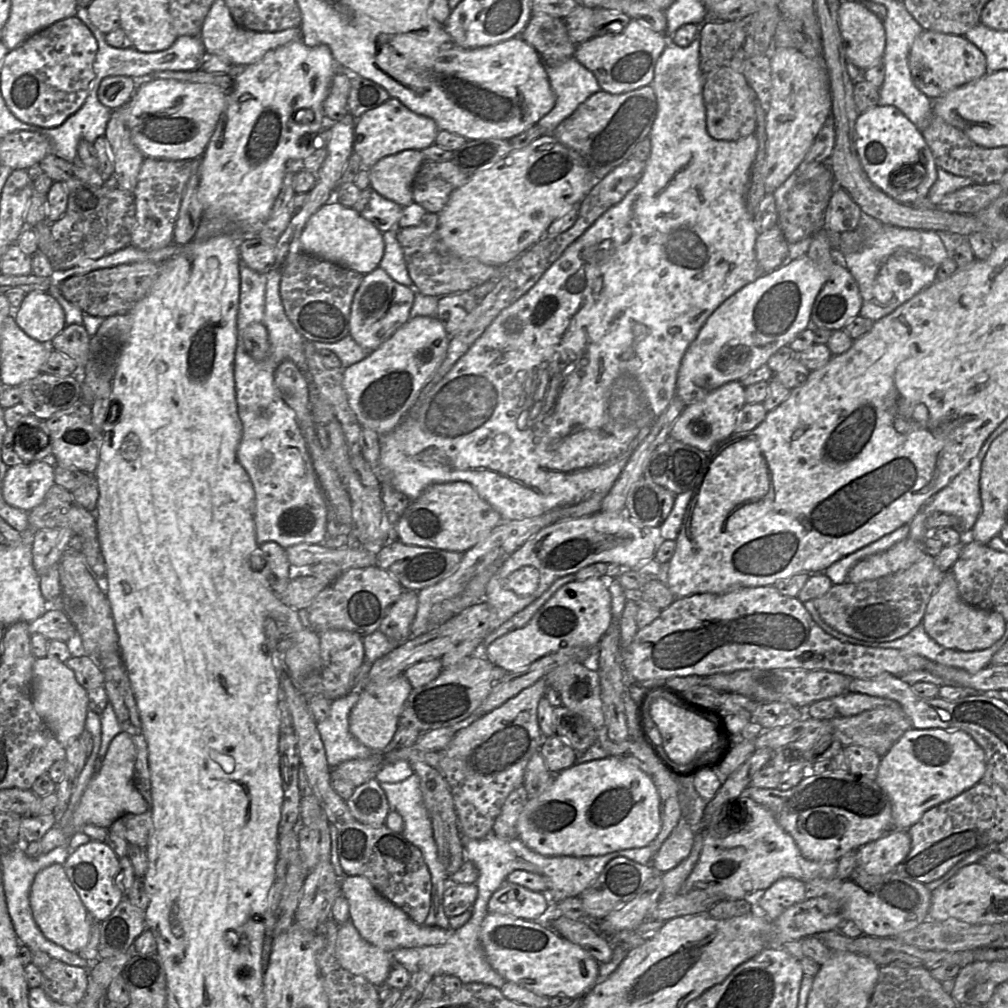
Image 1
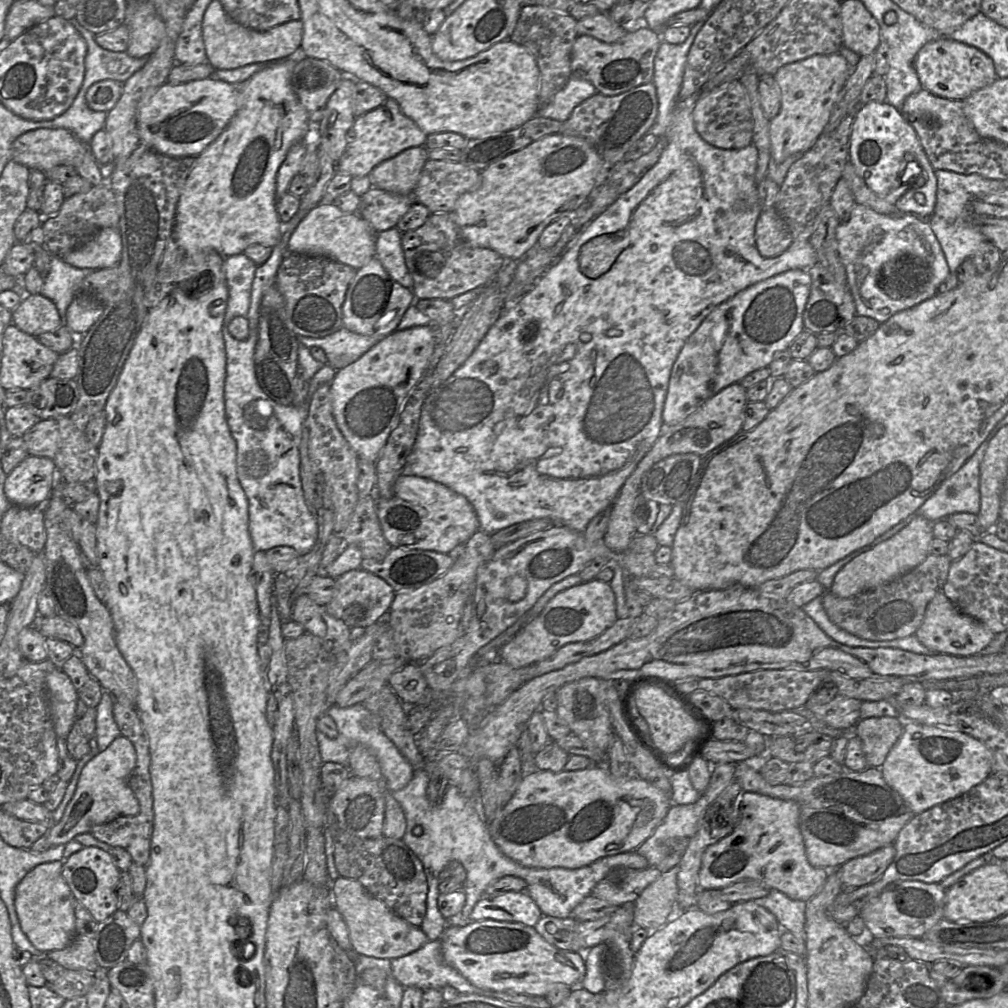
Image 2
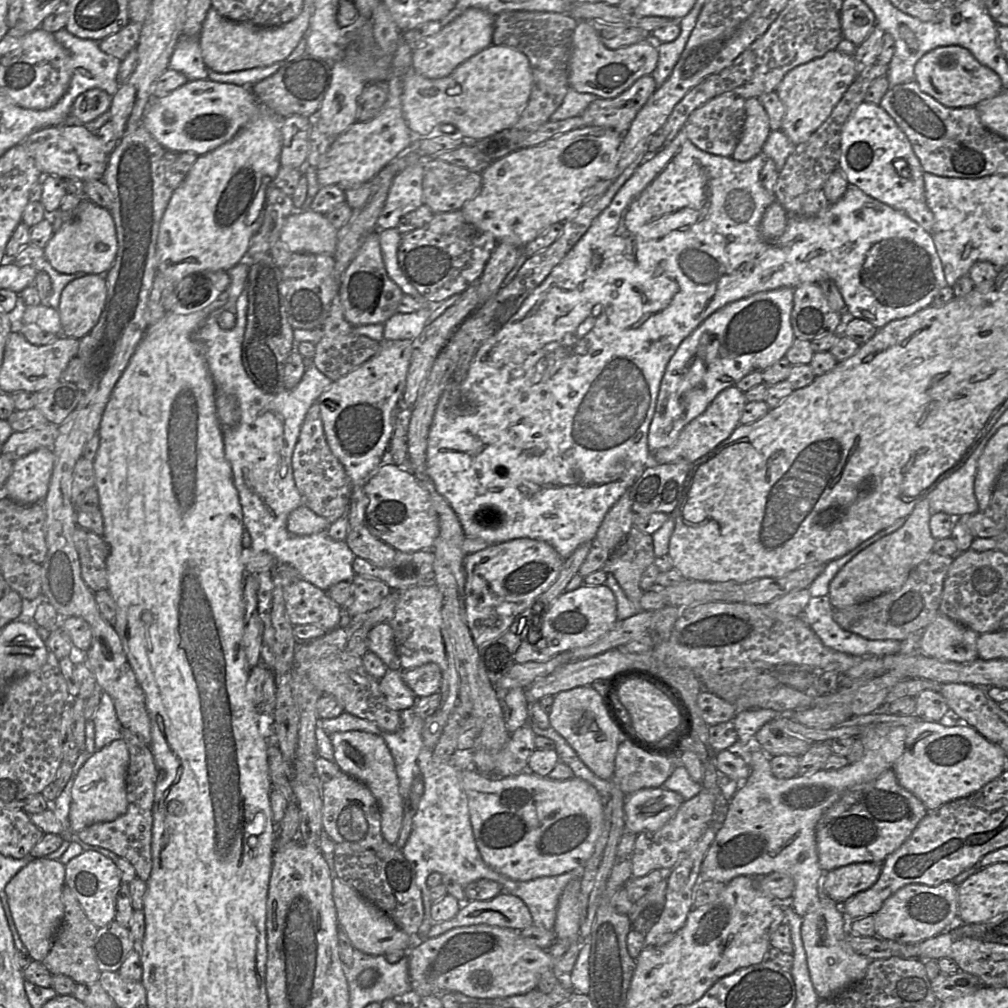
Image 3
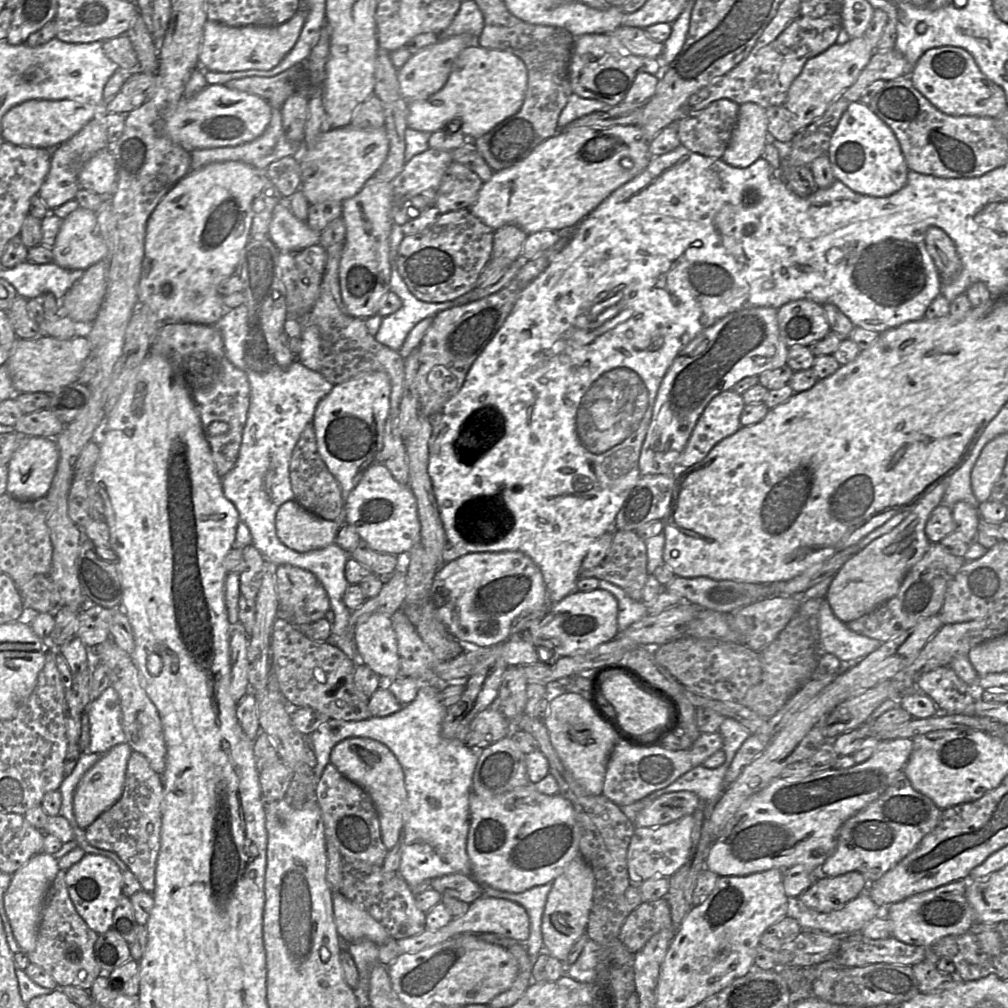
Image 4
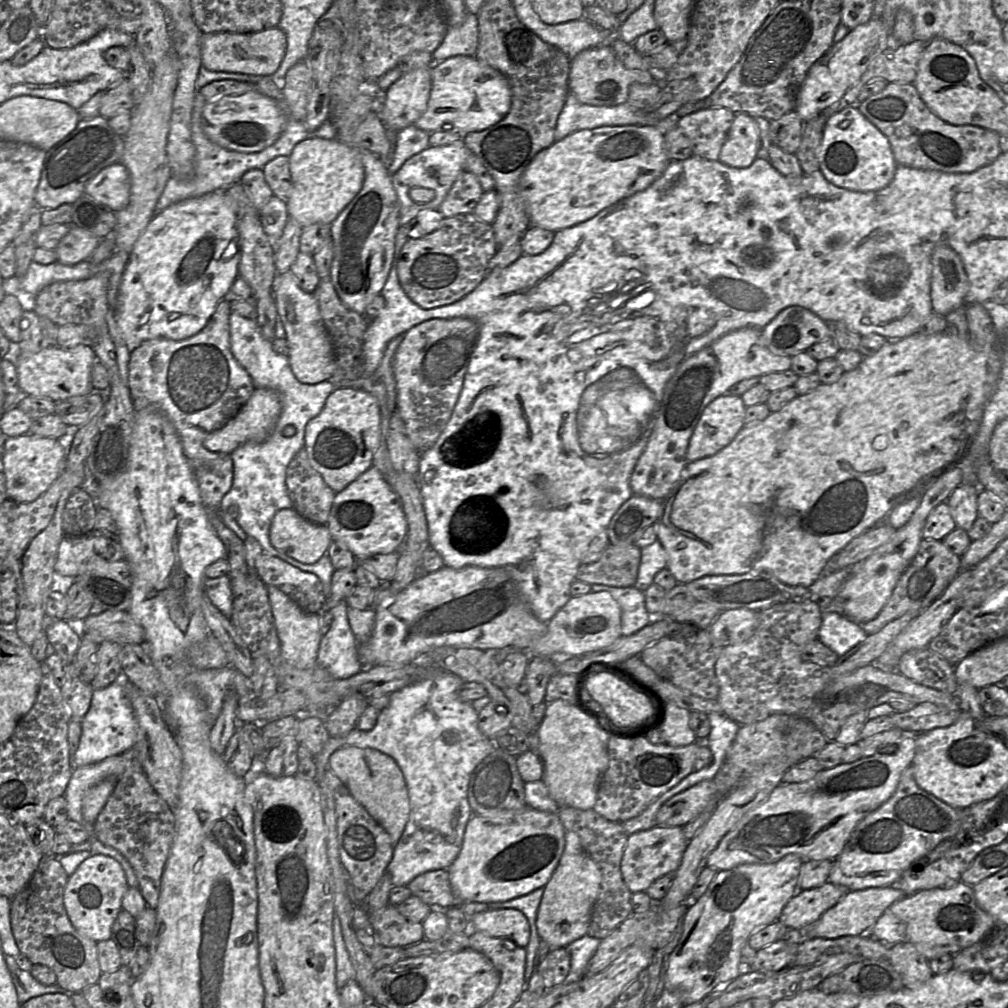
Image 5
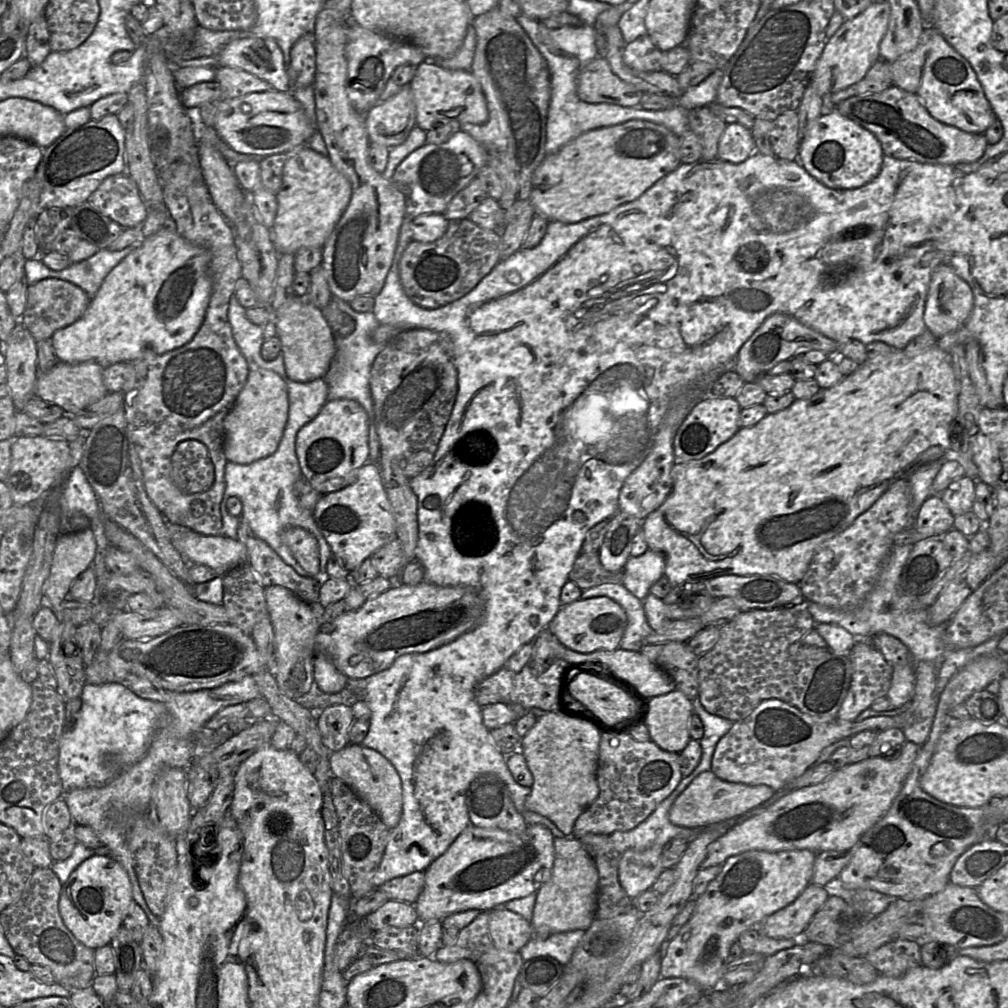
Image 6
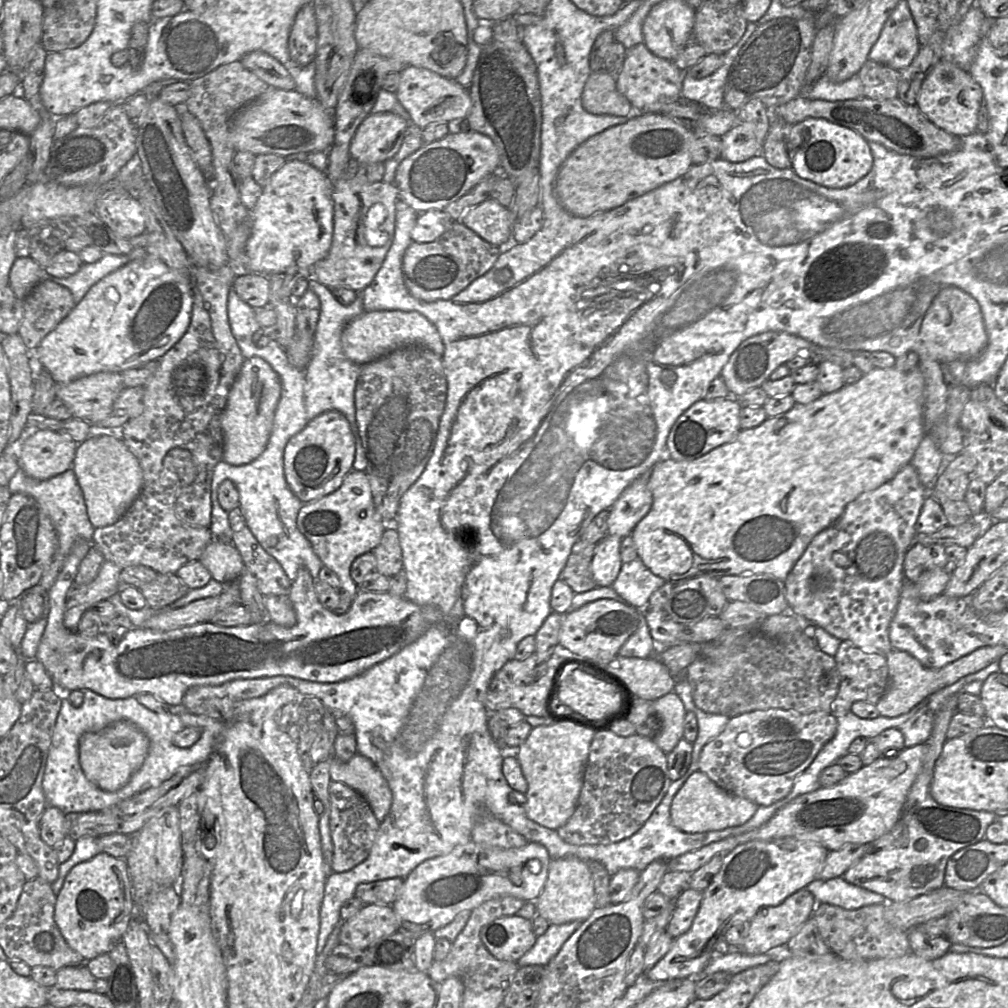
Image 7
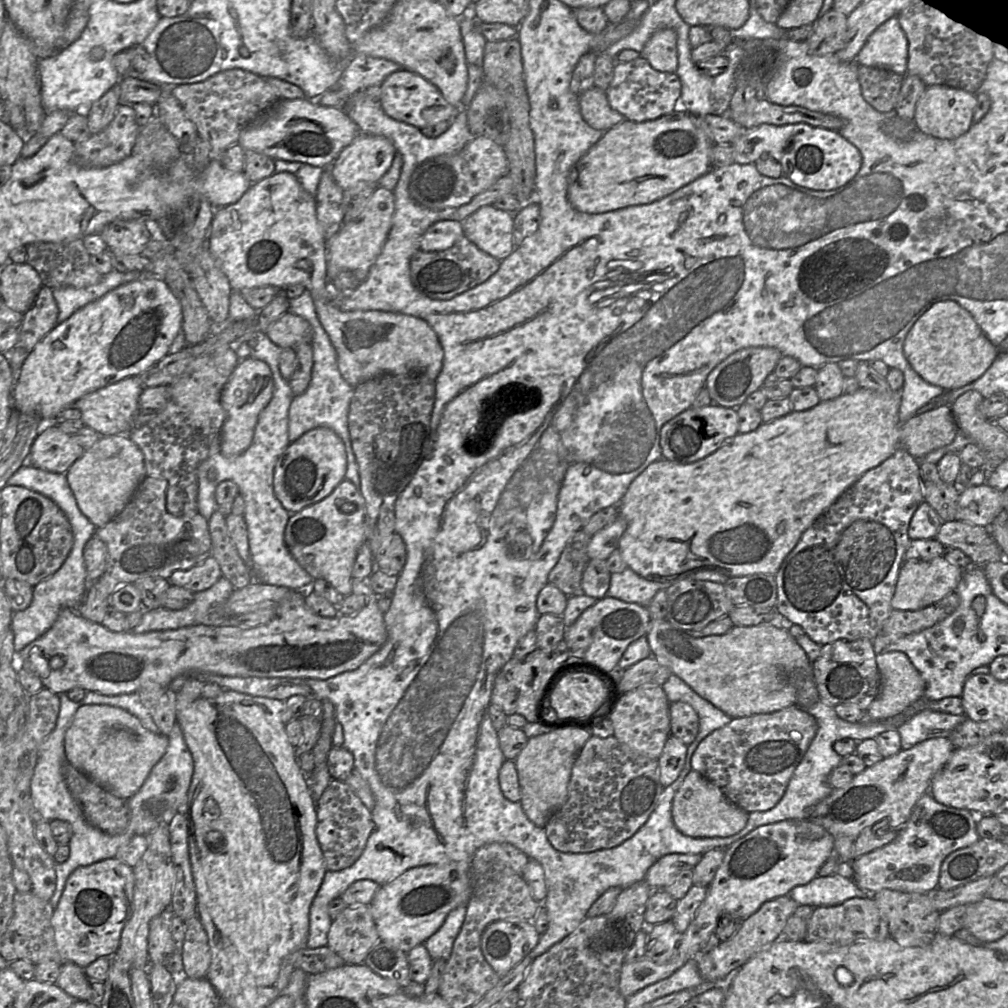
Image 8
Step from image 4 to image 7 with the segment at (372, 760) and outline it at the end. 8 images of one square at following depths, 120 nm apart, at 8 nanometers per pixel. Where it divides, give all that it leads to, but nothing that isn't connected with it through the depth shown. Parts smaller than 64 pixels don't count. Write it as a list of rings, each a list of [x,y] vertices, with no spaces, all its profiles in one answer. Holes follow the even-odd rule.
[[[359,753],[348,761],[333,757],[330,777],[360,793],[380,823],[388,815],[392,805],[392,792],[386,778],[369,758]]]

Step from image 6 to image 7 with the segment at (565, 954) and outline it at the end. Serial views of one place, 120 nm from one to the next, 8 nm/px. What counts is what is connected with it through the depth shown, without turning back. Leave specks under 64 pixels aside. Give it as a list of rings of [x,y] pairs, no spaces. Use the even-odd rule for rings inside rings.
[[[581,921],[551,924],[543,935],[537,937],[533,947],[517,961],[519,968],[528,965],[546,966],[581,924]]]

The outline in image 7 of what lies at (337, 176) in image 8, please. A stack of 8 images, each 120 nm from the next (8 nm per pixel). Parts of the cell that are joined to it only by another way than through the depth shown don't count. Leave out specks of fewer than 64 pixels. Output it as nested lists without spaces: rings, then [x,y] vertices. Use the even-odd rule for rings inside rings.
[[[370,113],[352,137],[350,159],[357,164],[384,163],[399,150],[407,127],[407,120],[397,114]]]

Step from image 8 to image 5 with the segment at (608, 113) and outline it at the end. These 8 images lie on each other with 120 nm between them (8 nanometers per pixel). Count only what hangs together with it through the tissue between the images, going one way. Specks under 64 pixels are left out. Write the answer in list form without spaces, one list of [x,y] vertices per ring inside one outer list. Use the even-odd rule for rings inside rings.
[[[608,43],[579,52],[570,63],[569,90],[584,104],[616,106],[627,103],[633,82],[651,84],[654,79],[648,71],[625,68]]]

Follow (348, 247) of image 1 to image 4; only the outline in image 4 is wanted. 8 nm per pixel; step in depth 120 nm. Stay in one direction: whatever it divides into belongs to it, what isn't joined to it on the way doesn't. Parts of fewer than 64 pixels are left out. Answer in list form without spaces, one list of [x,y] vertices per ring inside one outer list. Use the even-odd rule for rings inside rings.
[[[285,201],[278,203],[269,224],[269,238],[281,252],[298,253],[320,243],[320,234],[297,219]]]

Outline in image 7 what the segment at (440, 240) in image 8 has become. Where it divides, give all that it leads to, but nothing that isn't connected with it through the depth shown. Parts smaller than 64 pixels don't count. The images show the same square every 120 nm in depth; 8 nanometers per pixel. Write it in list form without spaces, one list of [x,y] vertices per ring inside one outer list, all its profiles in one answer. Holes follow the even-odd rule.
[[[429,210],[419,213],[411,232],[411,239],[416,243],[433,242],[446,232],[453,222],[444,210]]]

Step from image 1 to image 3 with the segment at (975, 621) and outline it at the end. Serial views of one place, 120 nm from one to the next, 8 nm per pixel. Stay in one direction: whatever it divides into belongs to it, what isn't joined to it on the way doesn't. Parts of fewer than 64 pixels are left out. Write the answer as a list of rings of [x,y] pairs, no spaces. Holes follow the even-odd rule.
[[[938,613],[933,621],[922,631],[919,652],[928,657],[946,662],[972,662],[978,658],[976,645],[978,636],[979,634],[975,631],[955,622],[942,613]]]

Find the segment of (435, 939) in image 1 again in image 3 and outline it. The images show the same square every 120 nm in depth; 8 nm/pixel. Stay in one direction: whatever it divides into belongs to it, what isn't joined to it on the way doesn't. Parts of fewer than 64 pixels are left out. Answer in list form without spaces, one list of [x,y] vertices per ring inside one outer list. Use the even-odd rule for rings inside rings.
[[[337,876],[333,878],[333,899],[340,927],[346,932],[354,948],[370,955],[385,955],[396,950],[404,950],[408,956],[413,948],[424,939],[411,936],[401,930],[380,908],[364,899],[354,888]]]

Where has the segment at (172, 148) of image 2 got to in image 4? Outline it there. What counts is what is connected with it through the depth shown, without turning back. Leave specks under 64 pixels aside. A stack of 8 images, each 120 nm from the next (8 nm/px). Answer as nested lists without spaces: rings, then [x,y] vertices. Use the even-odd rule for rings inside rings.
[[[207,85],[190,99],[182,98],[161,120],[161,131],[188,152],[195,149],[234,147],[251,142],[267,128],[272,108],[261,97],[231,89],[226,85]]]

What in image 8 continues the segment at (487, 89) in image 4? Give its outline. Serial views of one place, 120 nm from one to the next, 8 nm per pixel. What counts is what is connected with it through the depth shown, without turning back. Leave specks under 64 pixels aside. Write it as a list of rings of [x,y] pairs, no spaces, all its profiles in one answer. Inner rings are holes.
[[[401,69],[389,74],[380,84],[380,90],[379,101],[383,111],[394,120],[419,129],[441,121],[452,121],[460,111],[444,99],[436,86],[408,70]]]

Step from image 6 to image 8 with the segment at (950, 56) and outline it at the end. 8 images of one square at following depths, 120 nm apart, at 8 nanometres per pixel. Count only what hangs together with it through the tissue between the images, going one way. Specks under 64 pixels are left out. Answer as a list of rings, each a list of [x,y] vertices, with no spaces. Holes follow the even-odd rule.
[[[944,85],[926,86],[915,108],[913,121],[916,130],[938,139],[956,139],[967,132],[974,123],[975,104],[976,96],[974,93]]]

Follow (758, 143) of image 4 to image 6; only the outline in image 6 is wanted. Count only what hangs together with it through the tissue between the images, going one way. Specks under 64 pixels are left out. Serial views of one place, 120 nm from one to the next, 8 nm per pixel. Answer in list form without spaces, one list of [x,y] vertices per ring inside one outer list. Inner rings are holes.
[[[739,123],[727,124],[720,139],[717,157],[731,163],[741,163],[756,151],[751,130]]]

